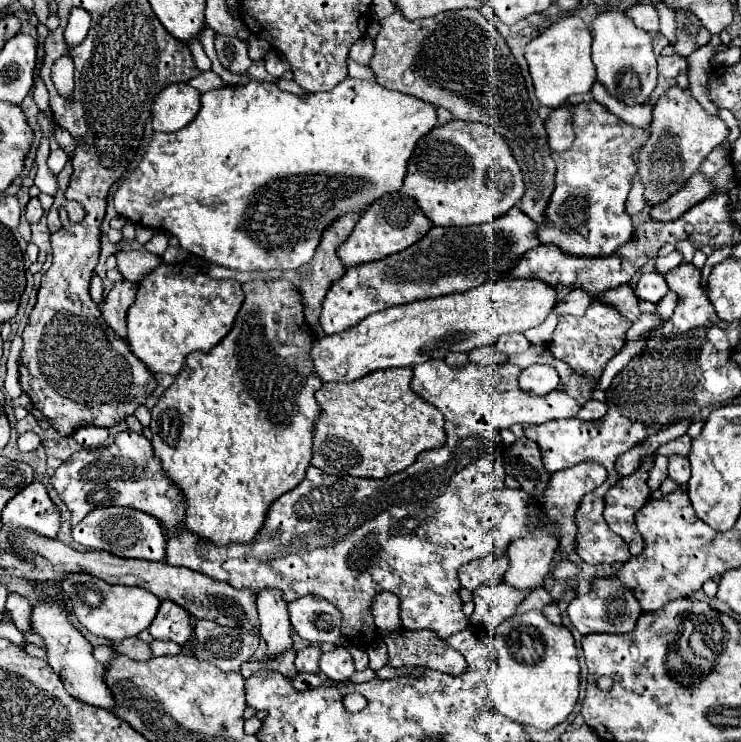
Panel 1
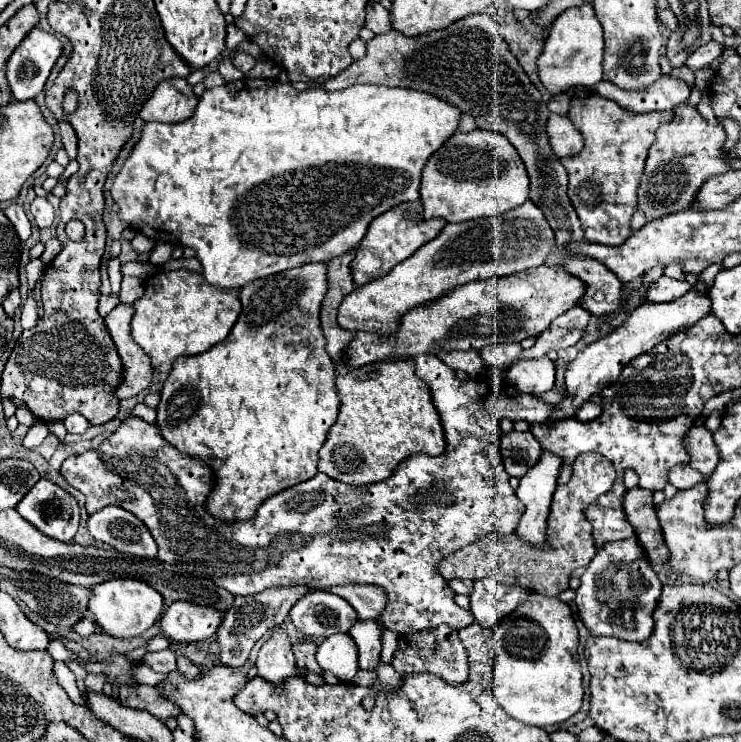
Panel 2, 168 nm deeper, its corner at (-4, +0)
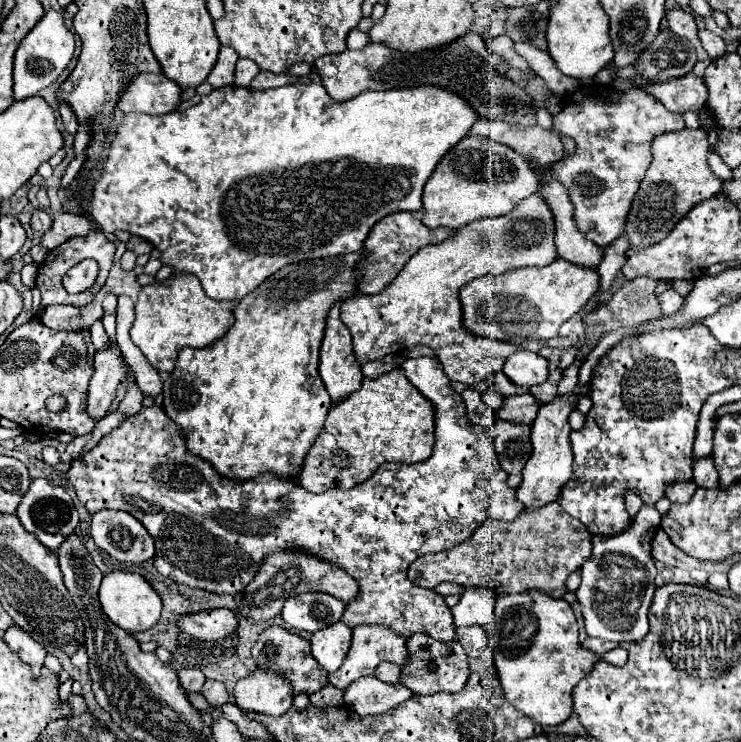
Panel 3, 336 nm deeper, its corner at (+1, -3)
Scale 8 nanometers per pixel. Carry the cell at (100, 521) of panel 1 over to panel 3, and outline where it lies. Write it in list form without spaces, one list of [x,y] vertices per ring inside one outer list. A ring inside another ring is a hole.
[[[101,509],[91,519],[91,537],[99,549],[121,563],[143,563],[153,559],[153,537],[141,521],[127,511]]]

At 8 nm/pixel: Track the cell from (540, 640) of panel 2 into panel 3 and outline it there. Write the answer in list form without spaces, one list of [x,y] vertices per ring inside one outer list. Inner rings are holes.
[[[543,591],[495,599],[495,619],[485,627],[505,697],[539,725],[561,725],[573,713],[571,691],[601,657],[583,649],[573,607]]]

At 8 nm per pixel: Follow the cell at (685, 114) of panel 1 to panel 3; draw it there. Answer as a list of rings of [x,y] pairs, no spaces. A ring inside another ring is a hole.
[[[681,129],[659,135],[653,145],[653,161],[633,197],[633,205],[625,223],[625,237],[631,249],[645,249],[663,241],[673,227],[701,201],[721,191],[721,179],[707,163],[707,133],[703,129]]]

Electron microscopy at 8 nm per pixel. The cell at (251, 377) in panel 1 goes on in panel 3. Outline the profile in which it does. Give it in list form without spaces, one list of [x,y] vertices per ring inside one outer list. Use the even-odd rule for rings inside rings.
[[[353,251],[347,255],[335,255],[335,257],[327,257],[327,259],[313,259],[307,263],[293,263],[291,267],[283,267],[283,271],[277,271],[275,275],[271,275],[271,279],[267,279],[267,283],[263,283],[263,287],[259,287],[259,291],[253,291],[251,295],[247,295],[247,299],[241,299],[235,307],[235,323],[233,327],[217,341],[213,341],[209,347],[203,349],[181,349],[179,359],[177,359],[177,367],[175,371],[169,375],[169,379],[163,385],[163,409],[167,411],[167,415],[183,429],[183,435],[187,439],[187,449],[191,453],[195,453],[197,457],[209,461],[221,475],[227,477],[237,477],[237,479],[253,479],[259,473],[267,473],[273,471],[279,477],[297,477],[303,469],[303,461],[307,451],[311,449],[309,445],[313,443],[315,435],[319,435],[319,427],[323,427],[323,419],[327,415],[327,411],[331,409],[331,399],[329,393],[317,373],[317,365],[319,365],[319,347],[325,335],[325,319],[327,313],[331,311],[331,307],[337,301],[345,301],[349,297],[353,297],[357,293],[357,265],[359,261],[365,259],[363,251]]]

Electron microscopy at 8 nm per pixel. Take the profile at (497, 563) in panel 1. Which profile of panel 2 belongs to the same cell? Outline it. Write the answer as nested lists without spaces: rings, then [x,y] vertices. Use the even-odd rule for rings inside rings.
[[[580,454],[574,462],[572,462],[572,478],[568,484],[564,486],[558,486],[556,492],[554,492],[554,498],[552,498],[552,506],[550,506],[550,516],[548,516],[548,548],[546,550],[540,550],[540,552],[528,552],[528,544],[520,544],[518,536],[514,534],[508,534],[508,536],[498,536],[496,532],[490,532],[488,536],[476,540],[476,544],[468,544],[464,548],[460,548],[458,552],[454,554],[448,554],[442,564],[440,564],[440,574],[446,578],[446,580],[452,580],[452,578],[462,578],[462,580],[482,580],[482,578],[496,578],[498,582],[504,582],[504,584],[532,584],[532,588],[536,588],[540,594],[544,596],[558,596],[560,592],[568,590],[568,580],[570,580],[570,574],[580,568],[580,566],[588,566],[592,556],[596,556],[596,546],[594,546],[594,540],[592,540],[592,526],[590,522],[584,518],[584,508],[588,504],[592,504],[600,494],[608,492],[612,488],[616,480],[616,472],[614,472],[614,466],[612,462],[602,456],[602,454]]]

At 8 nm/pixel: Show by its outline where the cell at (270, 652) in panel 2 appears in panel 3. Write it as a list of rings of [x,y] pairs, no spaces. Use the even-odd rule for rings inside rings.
[[[251,671],[245,679],[237,681],[233,697],[239,709],[271,717],[283,715],[293,703],[287,681],[269,671]]]

